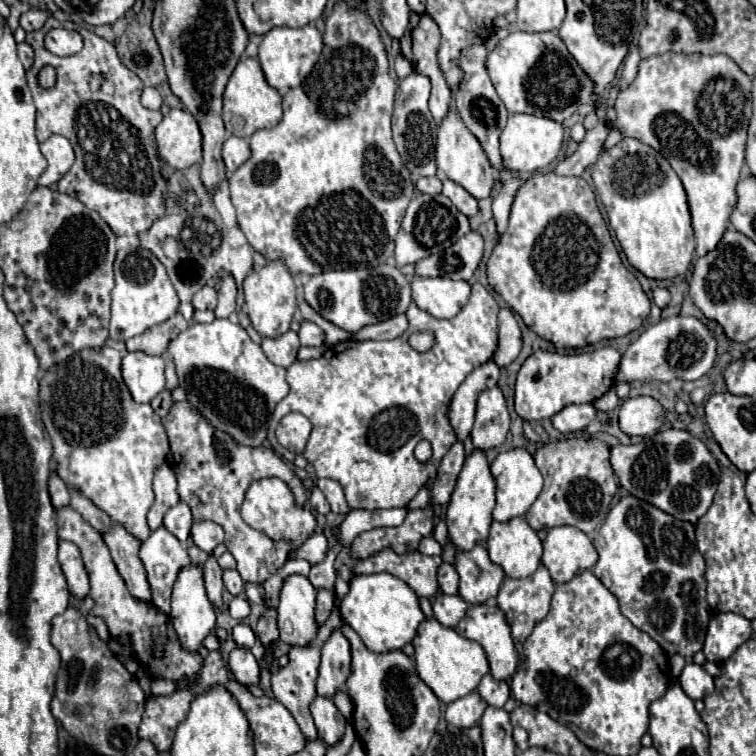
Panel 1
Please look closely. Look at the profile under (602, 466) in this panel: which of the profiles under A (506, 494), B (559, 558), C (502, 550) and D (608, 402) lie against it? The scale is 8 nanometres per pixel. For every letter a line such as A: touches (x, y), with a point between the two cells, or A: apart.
A: touches (542, 486)
B: touches (572, 525)
C: touches (529, 525)
D: apart

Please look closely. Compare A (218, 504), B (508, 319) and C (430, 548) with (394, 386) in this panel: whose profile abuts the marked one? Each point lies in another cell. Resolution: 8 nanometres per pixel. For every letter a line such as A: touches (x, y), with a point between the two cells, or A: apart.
A: touches (272, 448)
B: touches (497, 333)
C: apart

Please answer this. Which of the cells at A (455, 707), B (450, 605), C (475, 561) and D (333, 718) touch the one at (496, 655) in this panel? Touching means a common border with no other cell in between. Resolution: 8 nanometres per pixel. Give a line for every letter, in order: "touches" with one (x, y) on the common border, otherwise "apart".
A: apart
B: touches (463, 617)
C: touches (482, 603)
D: apart

